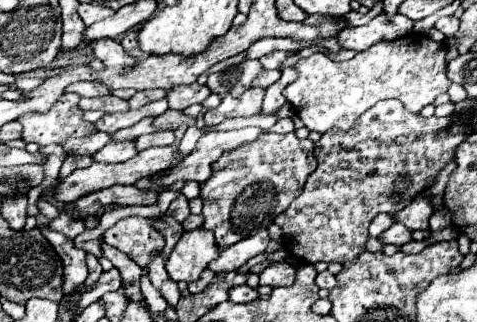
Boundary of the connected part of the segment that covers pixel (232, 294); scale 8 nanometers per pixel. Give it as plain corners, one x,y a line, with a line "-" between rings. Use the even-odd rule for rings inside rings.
239,285
239,287
229,289
229,301
233,301
233,303
247,303
247,301
253,301
257,297
259,297
257,289
253,289
249,285

